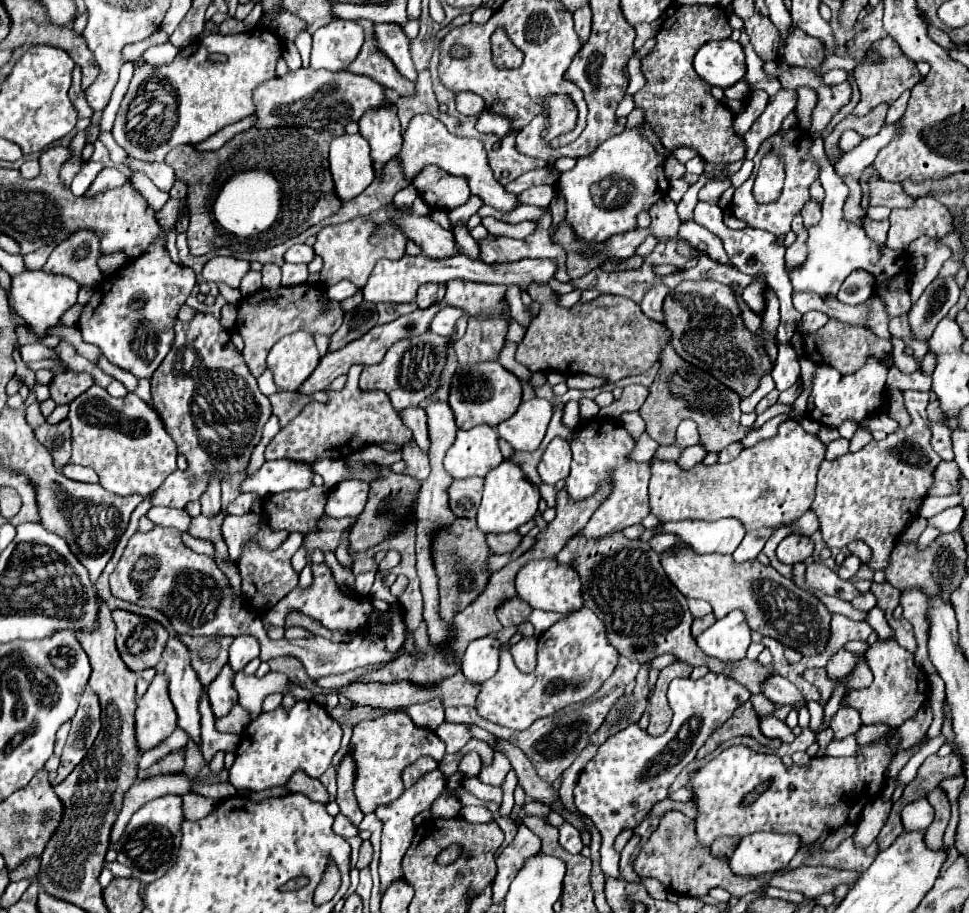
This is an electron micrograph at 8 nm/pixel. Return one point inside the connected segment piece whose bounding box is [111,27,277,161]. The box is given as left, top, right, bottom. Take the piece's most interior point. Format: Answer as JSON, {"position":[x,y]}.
{"position":[195,98]}

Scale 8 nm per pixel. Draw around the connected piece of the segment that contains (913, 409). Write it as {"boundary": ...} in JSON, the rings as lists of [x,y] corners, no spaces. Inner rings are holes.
{"boundary":[[[903,391],[905,407],[911,415],[911,425],[895,431],[885,441],[871,441],[857,453],[845,453],[839,459],[823,459],[817,473],[817,497],[811,509],[821,521],[821,533],[827,547],[843,547],[849,541],[861,539],[873,549],[869,567],[885,569],[891,549],[905,527],[917,517],[919,505],[931,487],[931,473],[941,457],[929,445],[929,419],[925,407],[929,393]]]}

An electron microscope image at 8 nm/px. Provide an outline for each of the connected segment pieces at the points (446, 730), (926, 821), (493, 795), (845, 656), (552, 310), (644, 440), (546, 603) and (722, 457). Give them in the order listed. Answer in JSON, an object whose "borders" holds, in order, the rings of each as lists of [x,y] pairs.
{"borders":[[[[444,721],[435,729],[435,733],[445,741],[447,753],[459,753],[461,747],[473,737],[465,723],[454,724]]],[[[927,799],[913,801],[903,807],[901,821],[905,831],[925,831],[933,821],[933,807]]],[[[463,777],[461,787],[463,787],[465,791],[473,793],[475,797],[483,799],[483,801],[495,801],[495,803],[501,803],[501,797],[503,797],[503,791],[501,791],[501,789],[495,789],[493,785],[483,783],[479,777]]],[[[837,651],[837,653],[833,653],[831,655],[831,659],[829,659],[829,663],[827,663],[827,673],[829,675],[833,675],[833,679],[837,679],[837,675],[849,675],[851,673],[851,667],[853,667],[853,663],[855,663],[855,659],[857,659],[859,655],[855,655],[855,653],[849,653],[849,651]]],[[[531,283],[528,294],[533,300],[541,301],[541,313],[531,321],[527,335],[517,345],[515,361],[529,371],[557,371],[563,375],[589,373],[605,379],[605,385],[609,385],[627,375],[645,373],[659,361],[663,347],[671,341],[671,331],[663,323],[655,323],[643,315],[641,307],[627,297],[599,295],[589,303],[563,309],[555,303],[557,293],[547,283]]],[[[643,431],[643,437],[637,441],[637,447],[633,449],[633,453],[631,453],[631,459],[633,461],[649,461],[651,457],[653,457],[653,453],[655,453],[655,449],[657,449],[659,445],[647,435],[647,431]]],[[[539,559],[539,561],[527,563],[517,573],[515,585],[517,585],[517,595],[523,601],[527,601],[533,609],[555,611],[555,613],[573,613],[573,611],[583,607],[579,575],[571,567],[567,567],[567,565],[565,567],[557,565],[555,559]]],[[[731,443],[731,445],[727,445],[727,447],[719,453],[719,463],[729,463],[729,461],[733,461],[735,457],[739,457],[741,451],[743,451],[743,445],[741,445],[741,443]]]]}

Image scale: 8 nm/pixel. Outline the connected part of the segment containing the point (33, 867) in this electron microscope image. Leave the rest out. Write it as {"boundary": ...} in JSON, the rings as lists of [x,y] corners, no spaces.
{"boundary":[[[31,857],[31,859],[23,861],[9,877],[11,877],[11,881],[17,881],[17,879],[29,879],[29,881],[33,881],[37,877],[37,873],[39,873],[39,859]]]}

